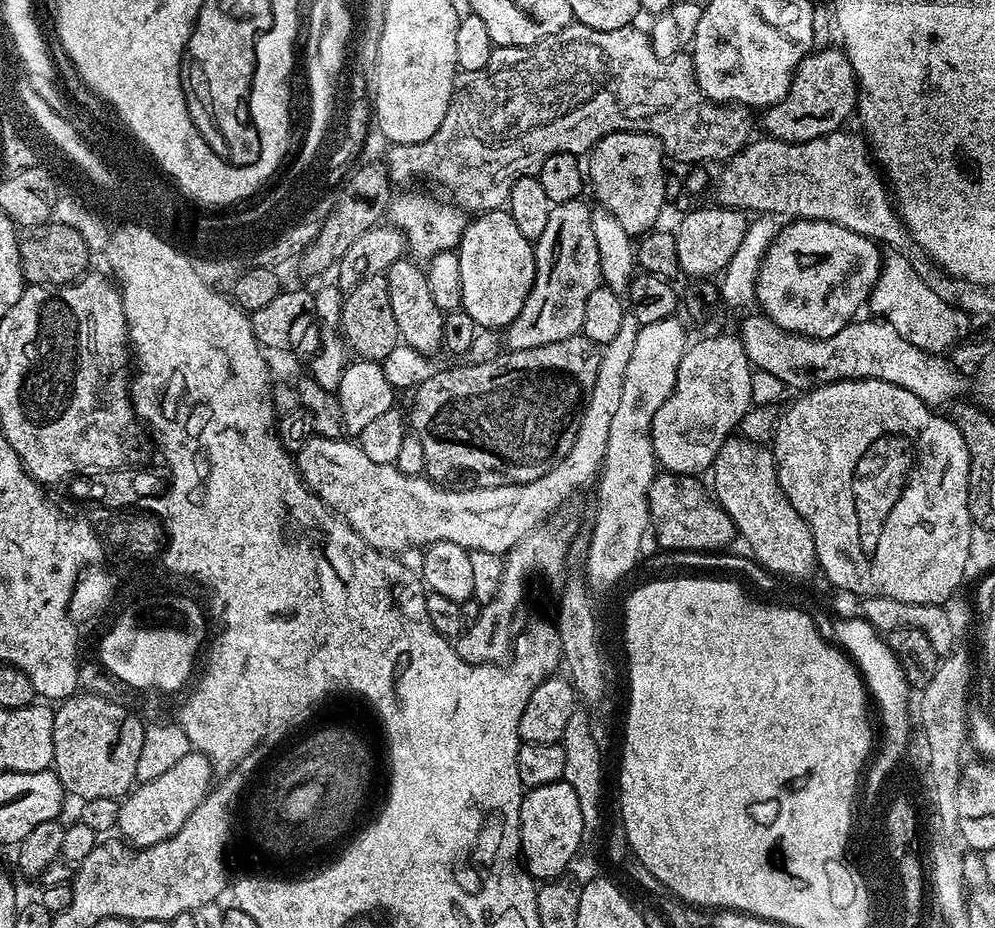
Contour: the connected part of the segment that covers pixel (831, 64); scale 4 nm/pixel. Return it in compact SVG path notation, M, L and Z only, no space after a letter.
M824 48L813 51L805 56L804 61L796 67L792 78L792 88L777 104L771 104L763 113L764 128L773 140L784 140L788 144L801 144L814 138L822 138L831 132L839 132L845 127L848 119L853 119L856 112L856 75L846 58L846 54L839 48Z

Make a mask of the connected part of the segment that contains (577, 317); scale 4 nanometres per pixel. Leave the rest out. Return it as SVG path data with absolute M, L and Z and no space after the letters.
M583 199L571 200L570 202L562 202L561 204L553 204L550 210L550 219L546 222L546 230L542 230L540 237L534 241L536 249L536 277L534 278L534 286L530 290L530 294L526 298L526 302L522 306L522 310L518 314L518 318L514 318L514 322L508 325L503 333L507 347L511 350L530 350L534 346L550 346L550 342L562 342L562 338L570 338L580 332L582 326L582 317L586 311L586 301L590 298L594 289L601 287L602 281L599 272L599 258L597 243L594 242L593 227L591 226L592 208L584 205Z

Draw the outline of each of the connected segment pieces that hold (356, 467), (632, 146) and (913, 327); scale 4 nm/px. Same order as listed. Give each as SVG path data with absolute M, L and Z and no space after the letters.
M625 314L618 334L603 345L594 390L590 390L583 401L584 413L579 413L573 445L564 457L546 470L546 474L542 474L542 478L534 478L534 482L493 488L445 486L436 484L424 474L402 474L395 464L373 462L362 454L359 443L351 439L315 434L309 435L295 453L296 469L312 495L327 504L379 552L404 554L400 552L406 551L411 544L427 546L445 540L457 543L468 552L486 550L506 554L549 516L561 511L563 503L578 488L597 477L607 454L610 422L621 401L626 362L640 328L641 324L632 315Z
M615 132L606 134L599 140L586 160L586 180L590 185L590 192L596 195L595 203L609 211L618 223L626 230L626 234L633 238L639 238L645 232L653 231L657 227L656 219L660 211L666 207L664 198L664 182L666 170L664 170L666 153L664 146L658 137L648 132Z
M887 249L883 253L878 282L868 297L867 307L877 319L893 326L908 344L932 355L947 353L968 336L968 314L953 304L943 302L922 282L912 260L896 249Z

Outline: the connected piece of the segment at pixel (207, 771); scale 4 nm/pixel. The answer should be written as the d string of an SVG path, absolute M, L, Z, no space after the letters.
M190 751L186 758L181 758L176 765L170 766L166 774L154 778L150 782L133 787L123 797L118 814L115 831L131 847L149 848L158 842L166 842L182 826L186 826L186 818L198 810L198 806L208 796L214 784L213 764L198 751Z

